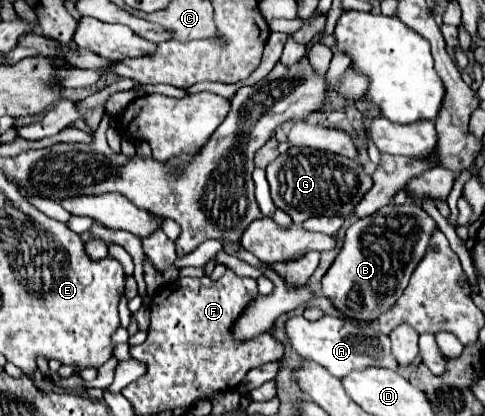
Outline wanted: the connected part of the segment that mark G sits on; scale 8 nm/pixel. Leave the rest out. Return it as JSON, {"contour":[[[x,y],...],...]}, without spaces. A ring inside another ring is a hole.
{"contour":[[[290,147],[286,153],[278,155],[266,167],[266,179],[274,205],[288,213],[294,223],[304,223],[306,219],[318,215],[346,217],[360,203],[364,193],[372,189],[372,177],[358,161],[304,147]]]}

